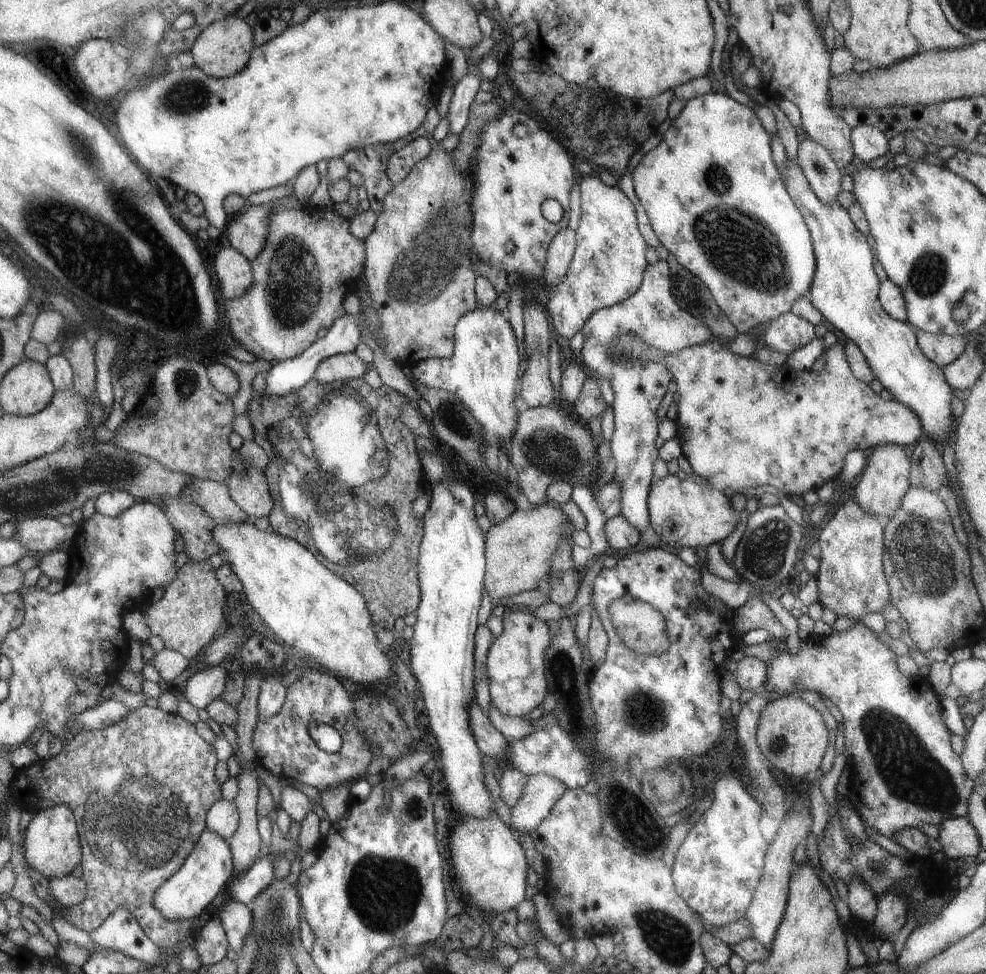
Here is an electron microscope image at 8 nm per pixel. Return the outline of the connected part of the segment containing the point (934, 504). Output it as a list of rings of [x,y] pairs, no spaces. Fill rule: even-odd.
[[[911,486],[901,500],[901,512],[932,521],[950,522],[948,508],[938,493]]]

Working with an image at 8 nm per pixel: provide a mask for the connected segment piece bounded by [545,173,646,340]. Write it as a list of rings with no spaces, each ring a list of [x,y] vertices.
[[[598,174],[581,177],[580,203],[582,216],[580,226],[576,228],[576,249],[566,275],[555,286],[546,286],[546,309],[554,321],[554,328],[560,336],[572,339],[585,325],[594,312],[622,303],[641,289],[646,272],[646,242],[638,232],[634,204],[622,193],[617,186],[604,185]]]

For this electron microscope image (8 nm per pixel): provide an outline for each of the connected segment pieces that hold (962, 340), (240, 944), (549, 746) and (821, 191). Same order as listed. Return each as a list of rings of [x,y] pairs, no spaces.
[[[917,330],[917,344],[930,361],[943,369],[965,352],[968,340],[962,335],[933,334]]]
[[[229,901],[221,906],[219,919],[229,933],[229,944],[235,953],[240,953],[245,944],[245,939],[253,928],[253,915],[250,905],[239,901]]]
[[[557,725],[536,730],[527,738],[510,742],[509,762],[511,768],[516,769],[521,774],[526,776],[538,774],[552,776],[564,782],[569,790],[586,786],[588,782],[593,780],[594,770],[596,770],[593,761],[584,752],[576,748],[572,738]]]
[[[807,133],[798,146],[797,162],[818,197],[825,203],[838,201],[838,193],[842,190],[842,172],[830,157],[828,150],[811,140]]]

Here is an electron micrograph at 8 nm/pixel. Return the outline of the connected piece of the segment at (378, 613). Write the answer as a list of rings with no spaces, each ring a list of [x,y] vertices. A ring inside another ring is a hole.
[[[311,379],[303,388],[290,392],[290,395],[282,397],[253,396],[248,404],[247,415],[251,419],[254,430],[253,441],[258,441],[259,446],[264,448],[270,458],[265,468],[266,476],[269,477],[270,491],[273,493],[276,503],[274,511],[268,517],[272,530],[275,533],[296,540],[304,545],[329,569],[336,572],[343,580],[352,584],[365,597],[369,612],[377,625],[378,630],[386,629],[393,631],[396,620],[405,617],[417,610],[421,605],[420,560],[421,541],[424,539],[424,520],[418,508],[414,508],[418,494],[422,492],[424,482],[427,483],[426,464],[422,464],[422,452],[418,452],[418,436],[405,425],[399,413],[404,411],[408,398],[395,392],[394,388],[383,385],[374,388],[374,384],[367,384],[363,379],[338,380],[333,383],[322,383]]]

